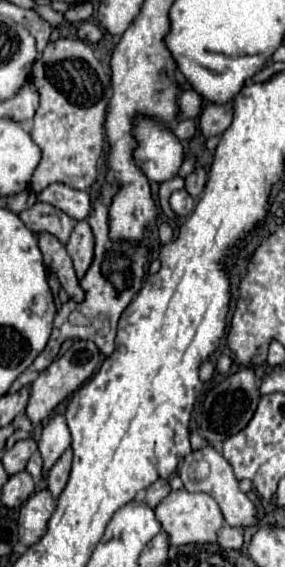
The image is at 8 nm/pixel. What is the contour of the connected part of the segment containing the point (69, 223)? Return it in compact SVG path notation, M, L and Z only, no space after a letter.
M37 202L33 208L25 210L21 214L21 220L35 234L45 230L45 232L57 236L63 244L69 240L69 234L71 234L73 226L75 226L75 220L69 218L63 210L57 210L51 204L43 204L43 202Z

